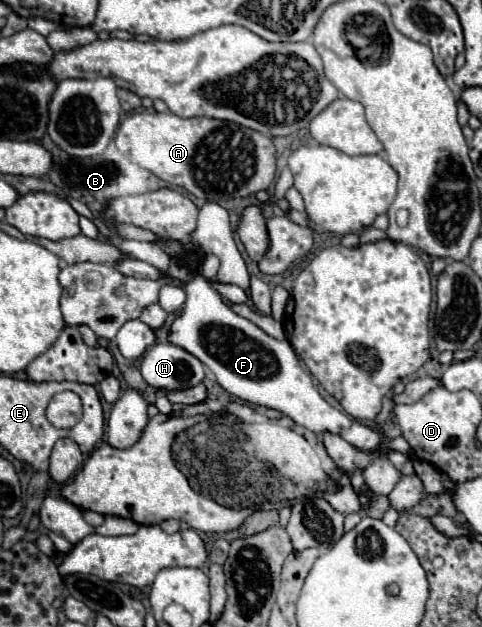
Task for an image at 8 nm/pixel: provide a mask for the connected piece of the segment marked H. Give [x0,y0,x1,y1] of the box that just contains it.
[141,343,205,391]

